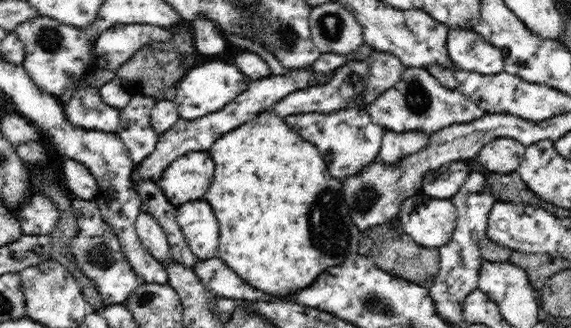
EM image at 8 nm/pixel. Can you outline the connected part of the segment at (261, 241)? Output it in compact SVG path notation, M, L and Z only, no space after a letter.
M272 110L258 113L223 134L207 152L214 161L214 180L202 200L213 208L218 220L217 257L255 290L282 301L306 290L324 269L359 252L361 232L345 204L340 180L329 174L316 147L295 133L279 114Z

